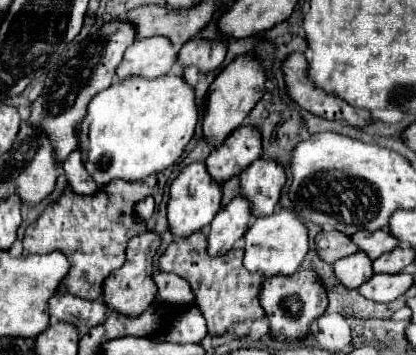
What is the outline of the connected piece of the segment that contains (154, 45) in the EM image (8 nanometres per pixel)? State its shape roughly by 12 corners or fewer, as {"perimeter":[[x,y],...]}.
{"perimeter":[[162,35],[138,37],[118,79],[168,73],[178,53]]}

